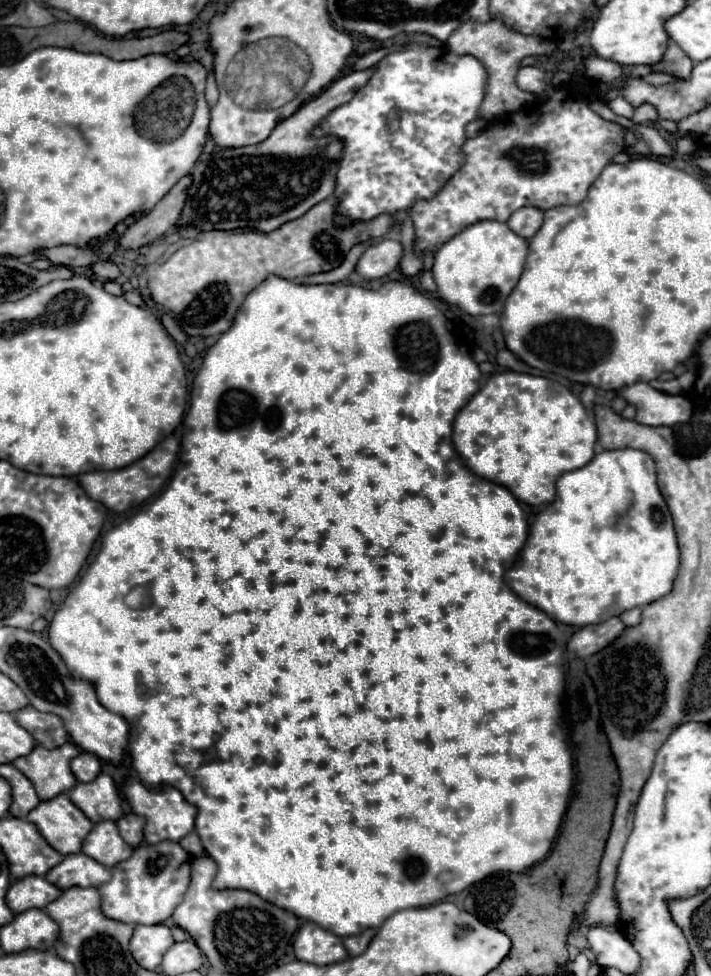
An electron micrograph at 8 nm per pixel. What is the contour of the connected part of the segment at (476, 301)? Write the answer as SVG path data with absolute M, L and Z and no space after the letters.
M495 220L471 224L437 250L433 264L437 292L449 304L459 306L465 314L499 314L499 310L503 310L507 294L511 294L515 282L519 282L525 258L527 240L511 232L507 224Z

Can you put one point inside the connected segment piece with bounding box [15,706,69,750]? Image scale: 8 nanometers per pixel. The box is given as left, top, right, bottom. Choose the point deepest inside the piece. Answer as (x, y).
(47, 729)

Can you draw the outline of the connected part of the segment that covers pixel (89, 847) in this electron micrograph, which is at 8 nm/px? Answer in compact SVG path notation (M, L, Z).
M111 820L97 822L83 840L83 854L95 858L99 864L111 868L133 854L133 848L119 836L117 824Z

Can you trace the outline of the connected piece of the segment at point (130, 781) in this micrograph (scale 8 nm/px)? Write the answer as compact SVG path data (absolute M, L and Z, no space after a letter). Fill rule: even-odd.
M125 776L123 778L123 792L127 796L131 810L141 812L139 816L147 818L149 826L145 826L145 840L149 844L157 844L161 840L181 840L185 834L189 834L193 830L197 808L193 804L189 804L177 788L161 786L159 790L149 790L147 786L143 786L141 780L137 780L133 776Z

